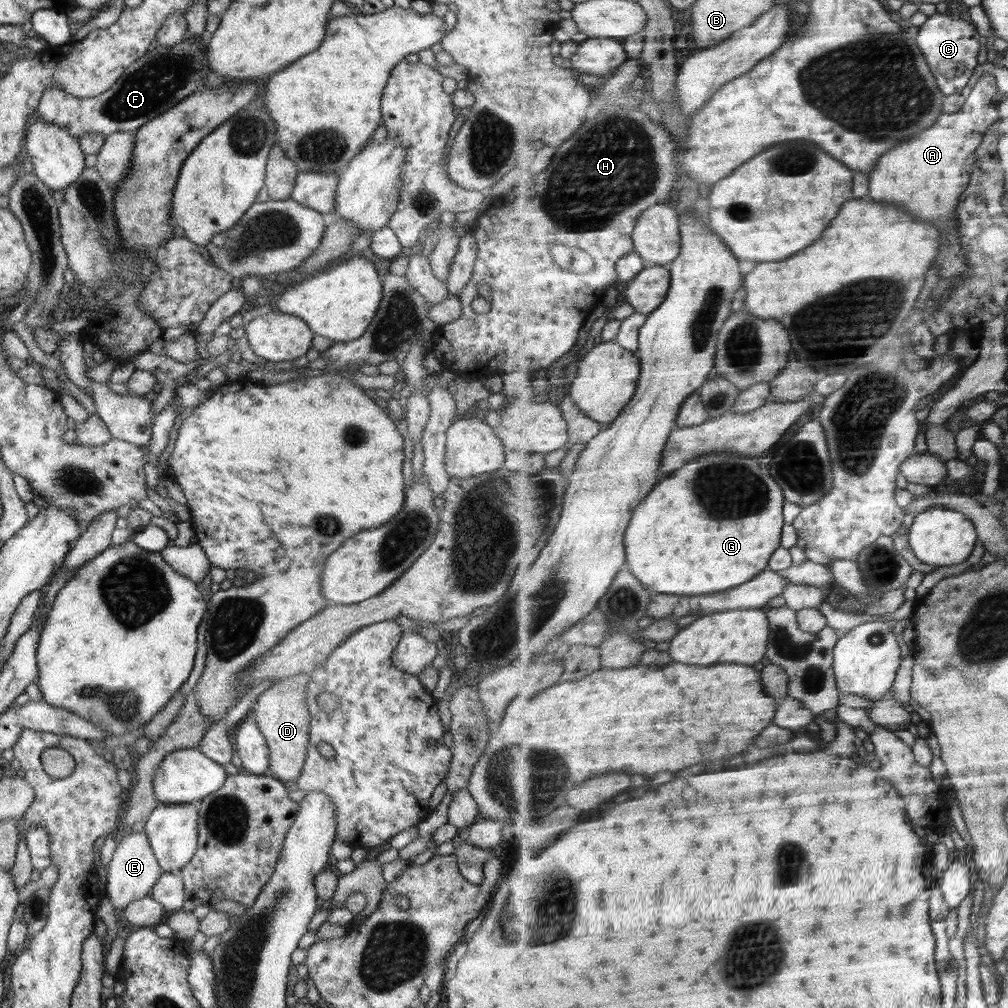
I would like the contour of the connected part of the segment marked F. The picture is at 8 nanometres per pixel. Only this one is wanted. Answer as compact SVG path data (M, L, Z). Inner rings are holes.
M187 36L174 46L153 45L118 78L107 92L93 98L78 99L62 88L46 88L34 118L60 125L78 139L82 134L102 134L105 138L116 132L136 133L141 124L168 112L184 98L204 88L207 74L207 36Z

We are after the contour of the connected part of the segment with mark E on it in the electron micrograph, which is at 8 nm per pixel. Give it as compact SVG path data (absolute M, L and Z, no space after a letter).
M132 831L129 836L124 836L120 844L117 844L112 855L112 860L107 868L105 895L110 899L116 911L122 911L131 902L150 894L162 871L150 843L148 843L146 833L144 831L140 833Z

